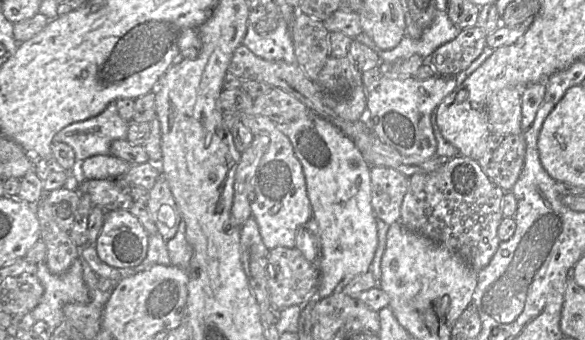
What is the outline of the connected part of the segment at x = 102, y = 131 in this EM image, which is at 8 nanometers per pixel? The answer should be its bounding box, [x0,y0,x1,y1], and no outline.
[53,102,129,160]

